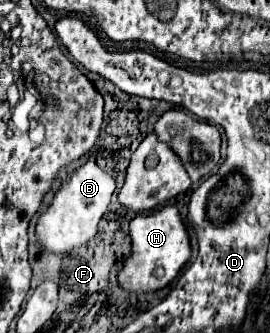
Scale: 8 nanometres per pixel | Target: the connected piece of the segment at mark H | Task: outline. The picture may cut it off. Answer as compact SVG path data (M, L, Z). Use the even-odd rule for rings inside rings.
M165 205L149 215L137 215L129 225L131 241L133 241L133 255L125 261L125 267L119 273L119 283L127 291L157 291L167 287L179 271L185 267L185 263L191 259L191 243L189 243L189 231L179 215L179 209L175 205ZM163 267L163 277L155 275L155 269Z

